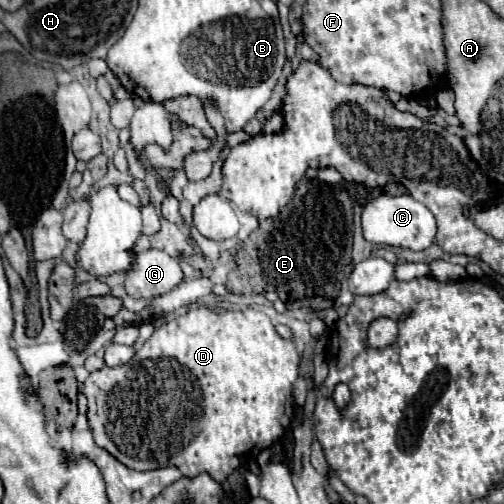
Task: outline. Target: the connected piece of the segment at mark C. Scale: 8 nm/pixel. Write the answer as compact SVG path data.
M380 195L374 201L368 201L362 209L362 229L364 239L374 245L388 245L388 247L406 247L412 251L428 249L436 241L436 219L430 209L418 203L412 195Z

